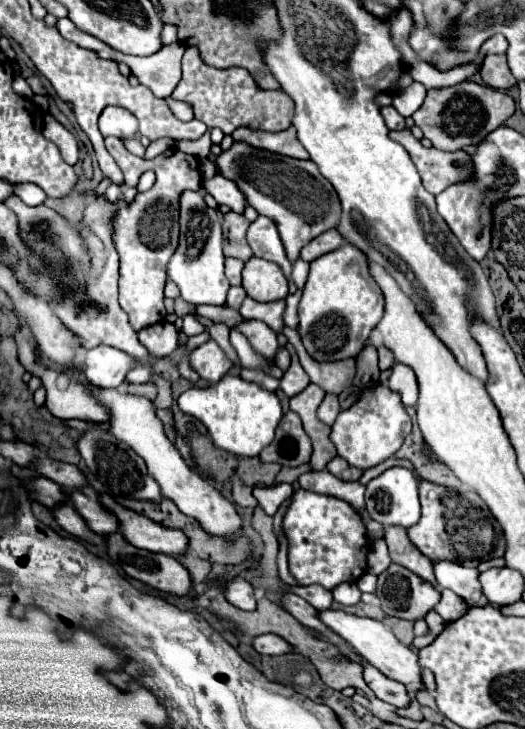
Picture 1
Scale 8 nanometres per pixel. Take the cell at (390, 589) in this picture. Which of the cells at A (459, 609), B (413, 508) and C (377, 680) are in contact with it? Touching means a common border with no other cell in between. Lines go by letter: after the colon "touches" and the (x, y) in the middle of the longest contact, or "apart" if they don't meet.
A: touches (439, 599)
B: apart
C: apart

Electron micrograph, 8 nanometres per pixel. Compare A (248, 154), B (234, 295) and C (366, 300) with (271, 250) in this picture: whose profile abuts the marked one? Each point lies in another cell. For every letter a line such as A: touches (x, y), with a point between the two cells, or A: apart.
A: touches (279, 236)
B: apart
C: apart

